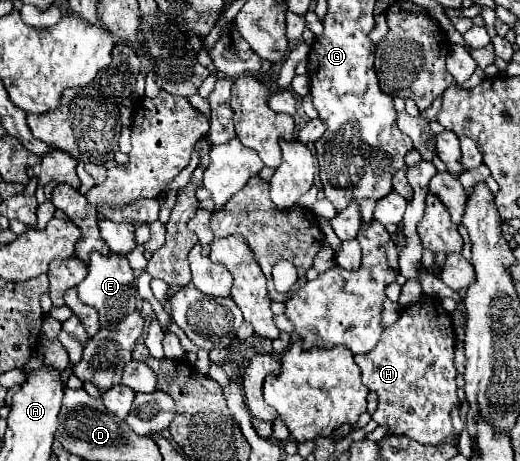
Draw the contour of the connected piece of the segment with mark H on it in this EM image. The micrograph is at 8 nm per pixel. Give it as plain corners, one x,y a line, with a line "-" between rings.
423,295
417,303
409,305
397,323
383,331
379,343
363,355
355,355
355,363
361,367
363,383
379,395
377,411
373,419
385,427
385,435
407,435
419,443
439,443
455,433
451,425
451,409
457,405
455,367
453,367
453,323
451,315
443,309
439,299

